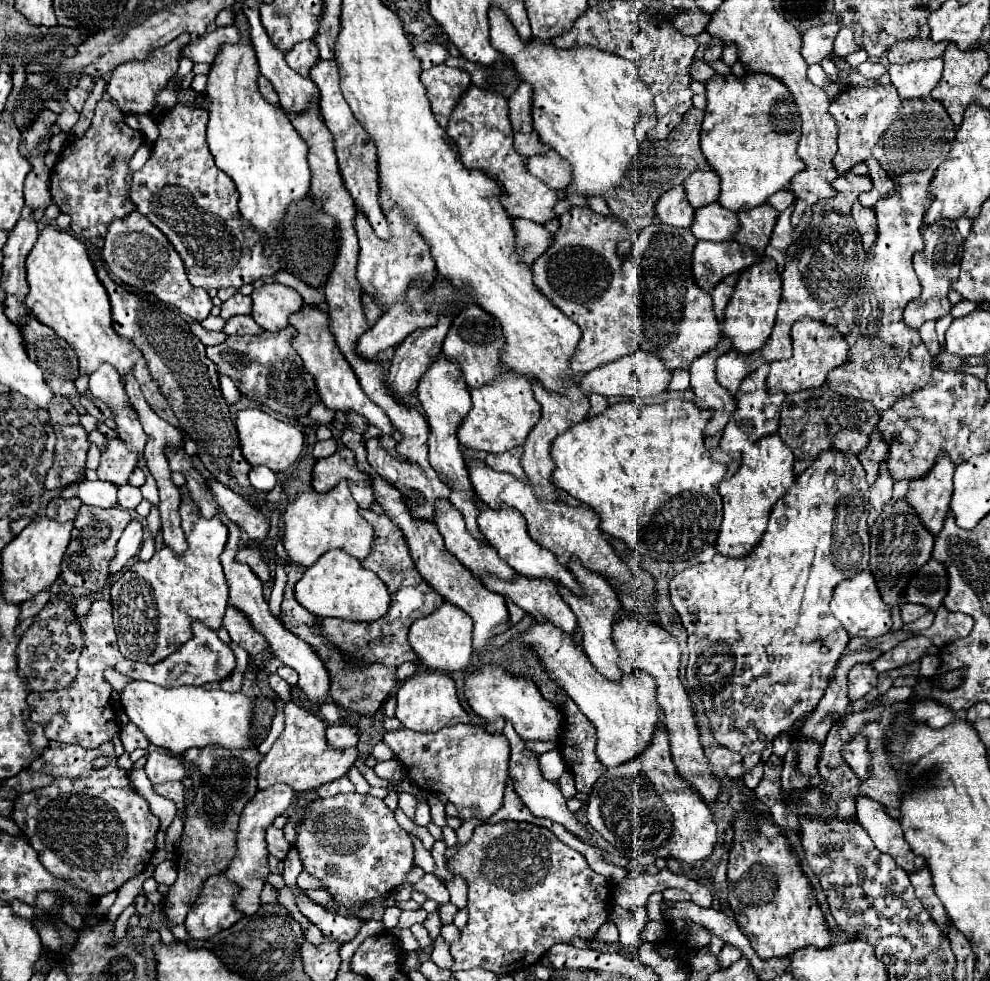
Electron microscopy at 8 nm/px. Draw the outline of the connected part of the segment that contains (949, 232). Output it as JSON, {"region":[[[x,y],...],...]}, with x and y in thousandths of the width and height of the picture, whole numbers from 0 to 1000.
{"region":[[[948,224],[940,230],[932,230],[932,243],[934,243],[934,255],[922,263],[922,273],[930,287],[932,298],[926,306],[916,310],[912,320],[912,328],[922,336],[928,336],[934,328],[948,326],[951,322],[961,318],[961,308],[957,300],[961,296],[961,290],[969,283],[969,267],[973,259],[973,243],[963,224]]]}

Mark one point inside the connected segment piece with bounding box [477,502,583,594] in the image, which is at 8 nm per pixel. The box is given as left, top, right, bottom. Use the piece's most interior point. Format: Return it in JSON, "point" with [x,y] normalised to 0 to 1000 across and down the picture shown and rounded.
{"point":[508,539]}

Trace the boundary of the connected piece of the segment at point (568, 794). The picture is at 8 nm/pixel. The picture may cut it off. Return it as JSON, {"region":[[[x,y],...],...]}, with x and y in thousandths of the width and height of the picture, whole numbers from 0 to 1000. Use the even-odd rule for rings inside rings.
{"region":[[[571,786],[570,789],[565,794],[564,800],[566,802],[569,811],[572,814],[581,812],[583,806],[581,803],[581,796],[577,787]]]}

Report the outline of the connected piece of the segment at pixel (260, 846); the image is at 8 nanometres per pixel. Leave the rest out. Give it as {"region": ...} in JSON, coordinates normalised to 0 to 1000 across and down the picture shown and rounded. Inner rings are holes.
{"region":[[[276,799],[270,805],[262,805],[254,818],[245,824],[243,836],[241,836],[241,848],[239,848],[239,871],[235,873],[235,877],[231,879],[227,893],[237,899],[241,903],[241,911],[239,911],[239,928],[243,928],[247,934],[258,932],[264,926],[264,905],[268,899],[264,899],[264,895],[272,893],[272,881],[270,881],[270,862],[268,862],[268,846],[276,840],[276,836],[284,830],[290,828],[292,820],[296,818],[298,807],[292,801],[286,799]]]}

